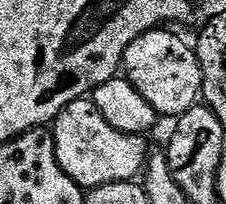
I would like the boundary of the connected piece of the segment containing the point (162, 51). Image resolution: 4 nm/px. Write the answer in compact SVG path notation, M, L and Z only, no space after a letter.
M157 28L138 36L138 40L126 48L122 74L130 84L134 84L134 88L138 88L138 93L149 102L150 108L156 110L157 115L164 117L165 114L169 120L175 120L201 101L202 68L195 49L168 30L171 29Z

